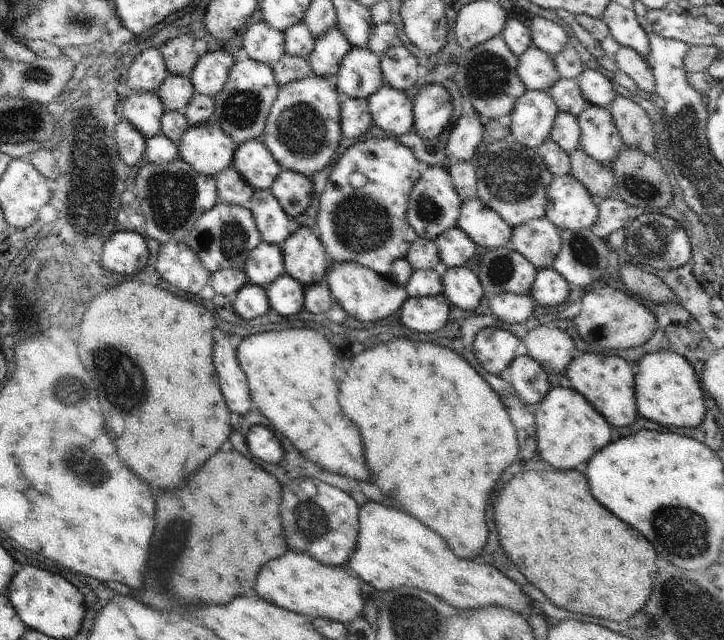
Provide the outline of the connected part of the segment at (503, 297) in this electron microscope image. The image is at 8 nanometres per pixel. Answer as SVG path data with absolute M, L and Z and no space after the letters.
M531 292L528 294L504 293L487 298L487 306L492 310L501 326L522 323L534 314L536 302Z

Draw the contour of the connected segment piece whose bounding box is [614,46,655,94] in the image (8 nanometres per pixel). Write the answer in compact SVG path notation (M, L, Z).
M622 46L614 55L618 69L625 72L638 86L638 92L655 92L655 78L646 62L636 50Z

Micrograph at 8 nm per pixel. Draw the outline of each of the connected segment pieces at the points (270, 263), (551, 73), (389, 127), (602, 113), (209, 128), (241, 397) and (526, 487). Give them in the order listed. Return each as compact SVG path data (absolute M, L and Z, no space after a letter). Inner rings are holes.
M262 241L250 254L242 268L250 284L267 287L284 274L284 254L281 245Z
M536 47L528 48L519 56L519 63L514 71L524 82L527 91L549 91L561 78L556 70L554 56Z
M388 83L368 98L373 124L392 136L406 134L413 128L413 99L404 91L392 88Z
M590 105L578 116L581 135L579 146L596 162L614 162L624 145L622 136L614 124L609 106Z
M212 118L202 126L189 126L177 142L179 157L198 174L215 176L232 165L237 145Z
M224 336L214 346L214 364L216 364L218 376L220 376L220 388L222 388L222 394L226 398L228 408L232 412L238 412L240 416L246 416L246 412L254 407L254 404L250 404L249 382L238 366L236 350L235 341L228 336Z
M554 469L518 474L498 496L494 510L500 544L504 546L506 554L516 568L558 608L622 623L646 604L658 574L654 564L654 546L650 546L650 542L638 530L618 520L594 500L590 494L588 477L584 473L577 469Z

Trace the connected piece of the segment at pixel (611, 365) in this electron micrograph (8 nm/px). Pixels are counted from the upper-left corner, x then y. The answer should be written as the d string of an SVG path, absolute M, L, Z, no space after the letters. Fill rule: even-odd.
M608 352L582 353L568 364L564 375L570 380L571 388L582 394L612 426L624 428L636 422L639 412L636 404L635 374L633 364L626 358Z

